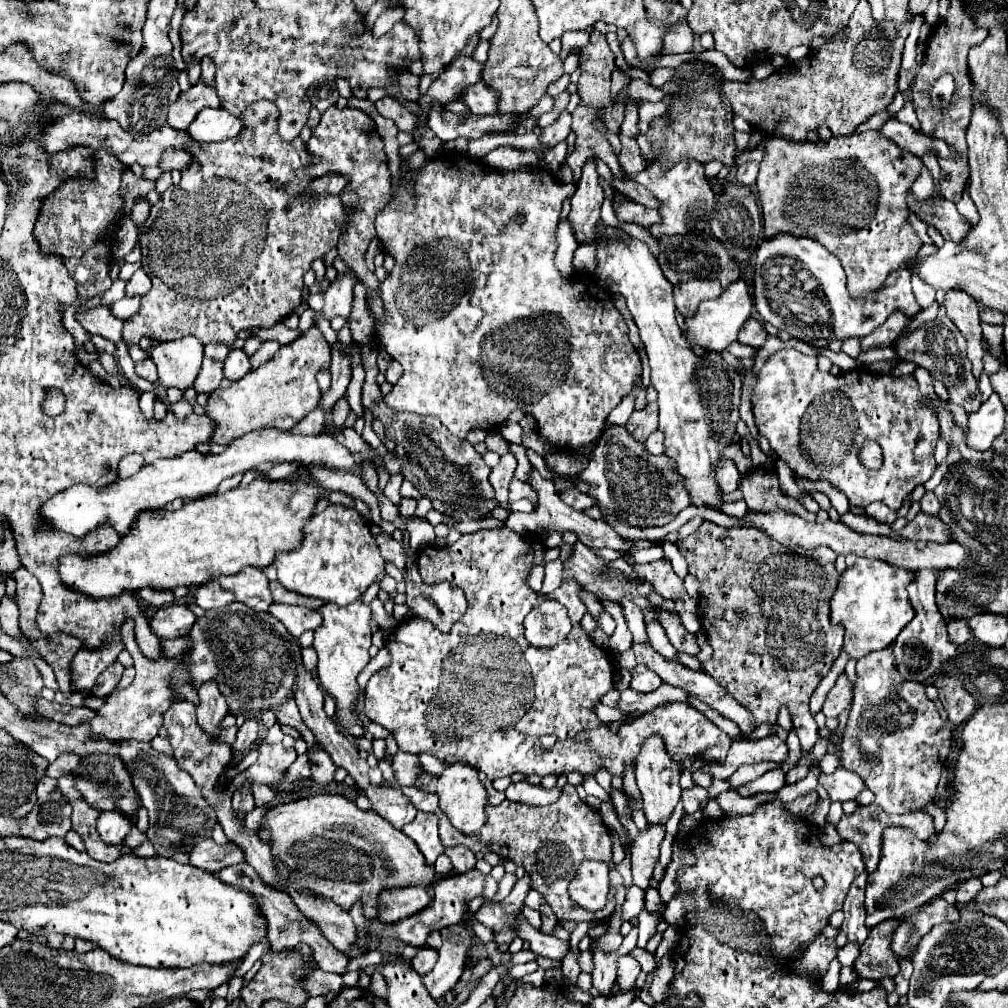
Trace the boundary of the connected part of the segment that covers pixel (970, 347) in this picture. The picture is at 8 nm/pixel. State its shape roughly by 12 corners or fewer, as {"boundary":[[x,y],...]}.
{"boundary":[[946,293],[946,314],[967,340],[973,376],[983,372],[983,334],[975,300]]}

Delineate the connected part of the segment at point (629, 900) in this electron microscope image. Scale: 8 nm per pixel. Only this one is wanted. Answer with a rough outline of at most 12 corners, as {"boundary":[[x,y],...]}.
{"boundary":[[627,890],[621,920],[631,920],[643,910],[643,890]]}

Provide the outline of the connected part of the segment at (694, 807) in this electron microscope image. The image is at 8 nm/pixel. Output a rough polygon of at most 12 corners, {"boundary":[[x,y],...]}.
{"boundary":[[701,786],[685,790],[681,796],[687,814],[705,810],[709,800]]}

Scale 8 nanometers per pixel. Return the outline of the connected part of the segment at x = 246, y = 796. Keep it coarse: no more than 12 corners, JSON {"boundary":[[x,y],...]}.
{"boundary":[[249,788],[233,796],[233,810],[247,814],[255,808]]}

